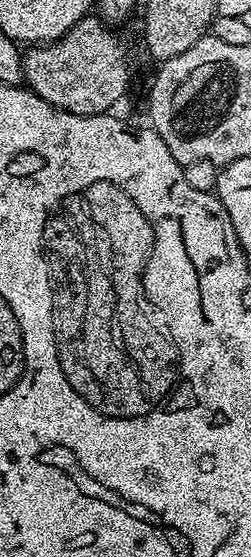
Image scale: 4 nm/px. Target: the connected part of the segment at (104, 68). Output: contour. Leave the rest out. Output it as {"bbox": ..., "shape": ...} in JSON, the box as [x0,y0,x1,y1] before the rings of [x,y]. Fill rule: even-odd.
{"bbox":[23,16,128,116],"shape":[[[99,16],[78,20],[54,42],[36,44],[23,55],[24,82],[42,100],[69,115],[94,116],[109,113],[128,90],[128,54],[113,27]]]}

